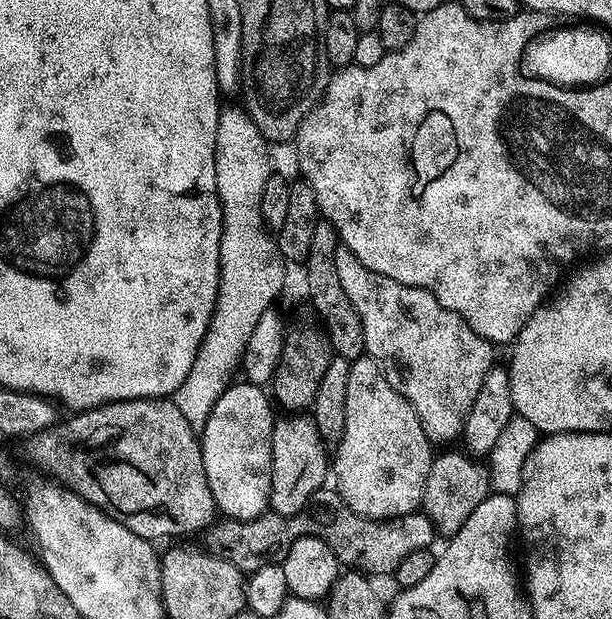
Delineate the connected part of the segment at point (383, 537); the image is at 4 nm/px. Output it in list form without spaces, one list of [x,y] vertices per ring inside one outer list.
[[[323,489],[314,494],[312,502],[306,510],[299,511],[297,515],[275,515],[267,513],[258,515],[255,519],[226,519],[219,522],[216,527],[218,531],[218,547],[225,558],[229,559],[232,565],[236,565],[244,573],[253,573],[261,567],[281,564],[284,557],[288,557],[288,549],[292,549],[292,541],[296,541],[302,535],[318,535],[336,553],[339,564],[356,565],[357,570],[371,576],[386,575],[393,576],[394,570],[413,551],[424,551],[433,548],[436,526],[433,519],[425,513],[412,515],[401,515],[392,520],[366,519],[357,515],[344,500],[338,497],[337,490]]]

